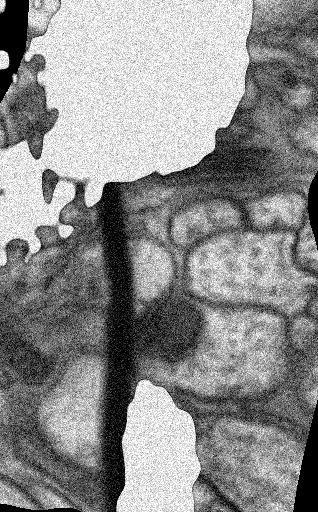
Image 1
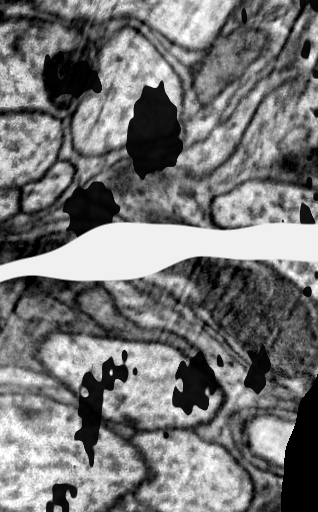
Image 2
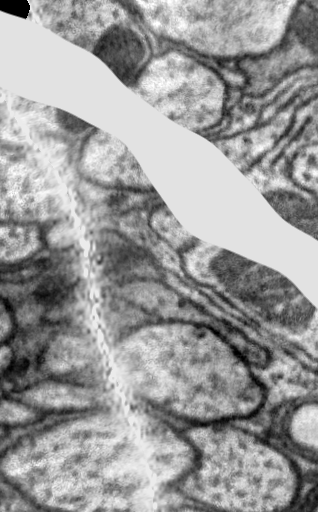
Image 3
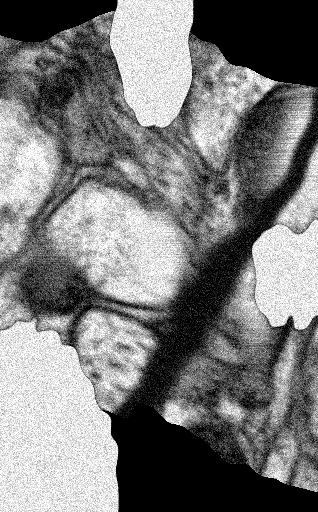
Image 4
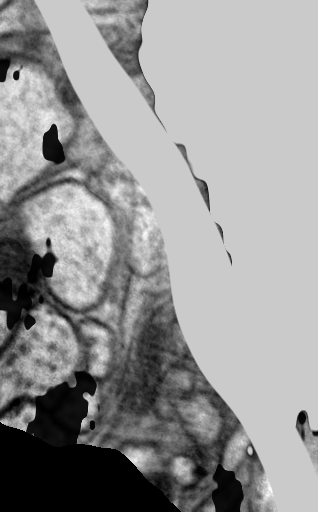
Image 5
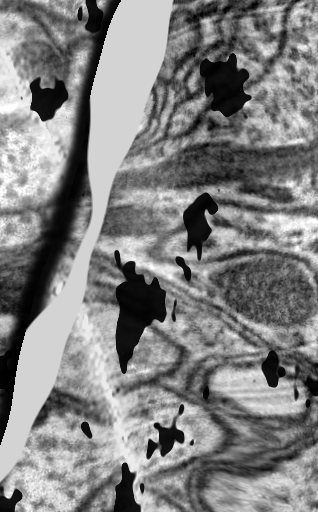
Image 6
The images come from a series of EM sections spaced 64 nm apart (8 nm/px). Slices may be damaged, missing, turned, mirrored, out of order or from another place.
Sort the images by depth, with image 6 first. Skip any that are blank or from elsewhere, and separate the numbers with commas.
6, 2, 4, 1, 5, 3

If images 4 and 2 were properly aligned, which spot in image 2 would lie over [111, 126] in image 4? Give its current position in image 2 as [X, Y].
[242, 103]

